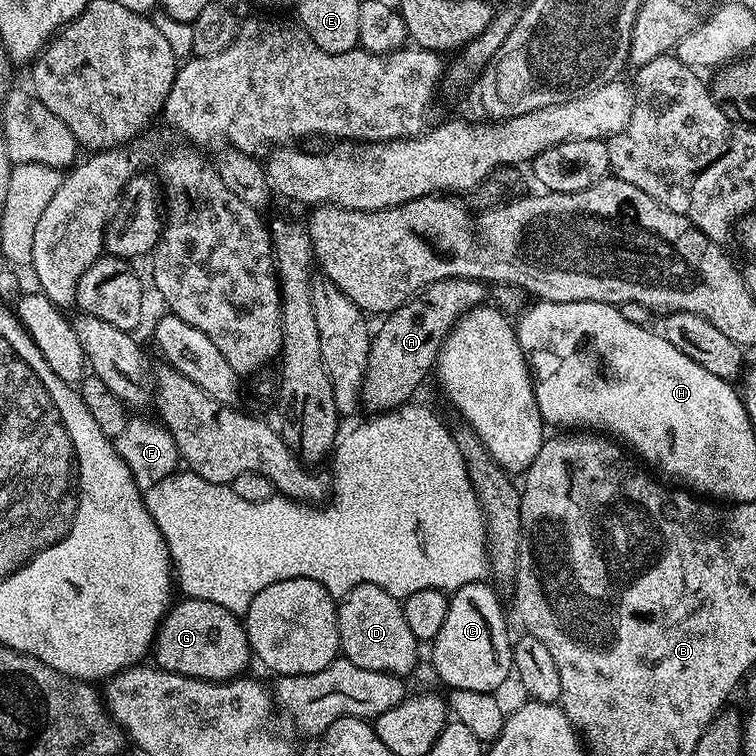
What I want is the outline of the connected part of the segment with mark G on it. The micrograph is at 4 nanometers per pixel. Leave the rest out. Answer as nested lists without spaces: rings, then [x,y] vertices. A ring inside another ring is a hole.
[[[185,597],[179,600],[169,607],[157,628],[152,651],[155,665],[166,672],[197,677],[199,680],[226,681],[243,675],[252,655],[241,619],[208,599]]]

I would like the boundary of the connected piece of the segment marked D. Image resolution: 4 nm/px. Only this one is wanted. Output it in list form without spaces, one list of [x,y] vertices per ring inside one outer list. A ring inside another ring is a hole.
[[[359,584],[354,586],[354,590],[339,597],[336,617],[338,618],[340,652],[343,659],[354,662],[354,666],[362,666],[362,670],[389,672],[401,678],[407,677],[407,672],[408,675],[415,673],[416,665],[422,656],[421,645],[414,638],[410,626],[406,626],[404,605],[397,597],[386,594],[386,590],[373,584]]]

